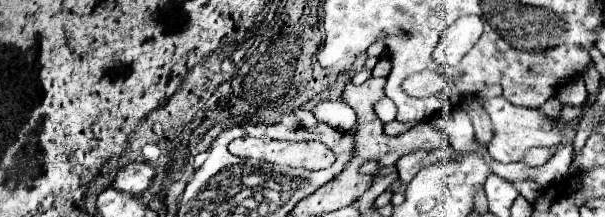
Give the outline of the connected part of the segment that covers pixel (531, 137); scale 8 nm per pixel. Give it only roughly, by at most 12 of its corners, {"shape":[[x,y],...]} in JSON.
{"shape":[[490,98],[494,160],[518,162],[532,146],[556,146],[556,120]]}

